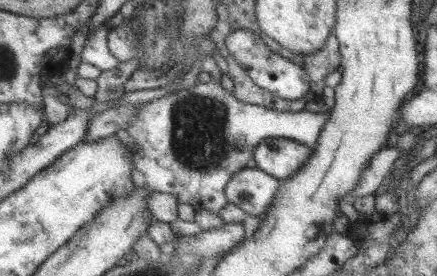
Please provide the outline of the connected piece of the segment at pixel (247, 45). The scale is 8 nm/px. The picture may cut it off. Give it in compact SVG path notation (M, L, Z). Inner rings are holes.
M237 30L228 38L227 46L260 87L289 100L304 99L312 91L310 74L301 65L275 54L255 31Z

